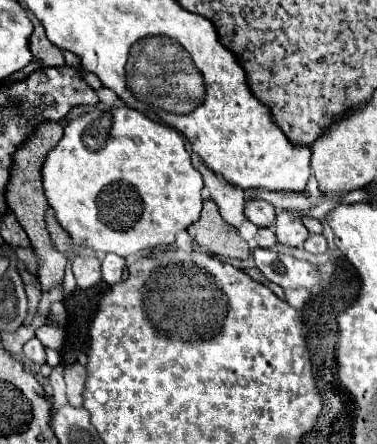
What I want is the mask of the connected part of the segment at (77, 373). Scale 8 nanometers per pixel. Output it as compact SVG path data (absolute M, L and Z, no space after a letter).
M75 363L65 369L65 385L67 385L67 399L73 407L83 407L83 383L87 379L87 371L83 365Z

